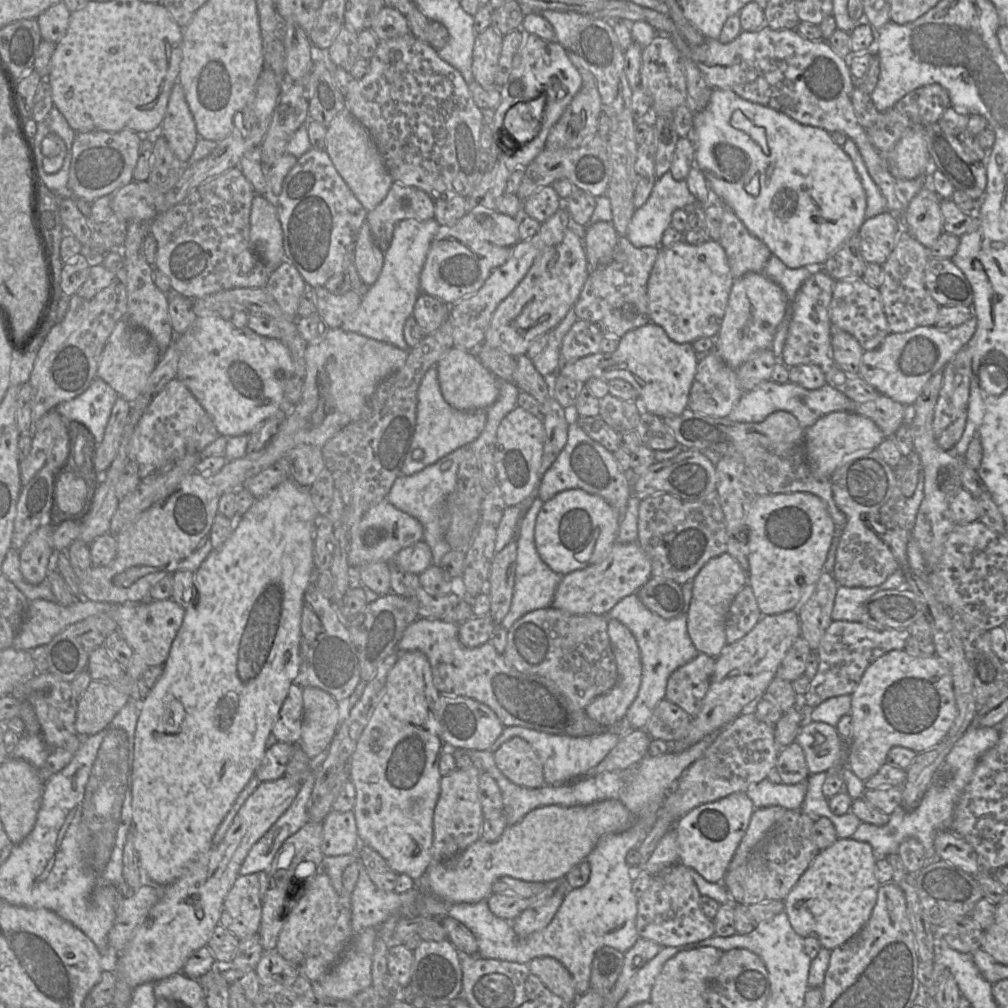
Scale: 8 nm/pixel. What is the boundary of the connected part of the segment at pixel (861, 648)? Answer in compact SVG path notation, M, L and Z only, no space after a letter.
M832 621L816 650L818 669L803 696L806 708L814 708L823 701L840 695L851 695L859 684L866 668L892 650L904 650L910 634L907 629L875 630L861 622Z

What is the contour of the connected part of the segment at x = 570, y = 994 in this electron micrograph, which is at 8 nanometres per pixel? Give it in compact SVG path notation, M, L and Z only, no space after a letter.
M549 956L537 957L528 963L530 971L543 984L565 1002L573 1004L578 995L571 973L557 959Z

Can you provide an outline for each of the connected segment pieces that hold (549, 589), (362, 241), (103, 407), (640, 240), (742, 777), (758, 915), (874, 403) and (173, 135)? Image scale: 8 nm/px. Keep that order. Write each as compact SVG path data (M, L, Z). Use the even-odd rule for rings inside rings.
M535 498L519 523L517 532L517 557L515 571L515 585L510 610L502 620L502 626L509 630L512 625L526 613L546 608L552 605L554 594L562 576L555 573L541 559L535 545L534 530L536 518L543 506L540 498Z
M365 220L358 233L353 261L361 280L368 286L378 279L384 264L384 253L376 245Z
M95 377L82 394L62 402L55 409L66 421L83 424L97 445L103 440L117 397L118 394L110 385L101 378Z
M670 171L657 179L646 203L635 209L628 225L626 237L637 248L660 247L664 231L671 226L671 217L676 209L684 209L689 204L698 202L689 191L685 180L675 180Z
M740 713L720 729L703 755L683 772L665 798L653 828L638 845L640 866L632 867L634 872L644 867L661 838L690 810L735 792L746 792L751 783L767 778L769 772L776 768L780 750L775 741L774 726L760 721L755 713Z
M782 900L767 901L751 905L736 904L734 907L734 926L736 934L748 934L761 922L772 919L784 910L785 905Z
M879 393L877 397L865 403L855 402L852 412L871 419L885 437L893 437L903 423L904 406Z
M179 81L172 88L160 132L173 154L186 164L193 153L199 135Z

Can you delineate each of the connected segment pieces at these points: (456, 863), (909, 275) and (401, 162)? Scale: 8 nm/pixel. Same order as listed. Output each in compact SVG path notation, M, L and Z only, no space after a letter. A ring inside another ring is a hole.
M614 799L583 806L537 807L520 822L508 825L496 841L479 839L453 859L432 862L417 885L449 904L472 904L487 900L494 882L502 876L529 882L565 880L574 866L586 860L602 836L622 833L636 821L637 817Z
M903 229L888 259L881 265L883 282L878 290L890 333L904 333L919 326L933 326L940 305L925 287L925 268L930 259L929 248L923 246L907 229Z
M411 33L388 40L379 40L376 51L370 59L368 72L361 79L350 79L348 91L345 95L345 108L369 131L394 182L419 188L429 194L433 199L445 194L457 194L467 197L479 184L481 180L479 147L483 118L481 110L475 104L461 73L441 59L438 51L429 43L417 39Z

